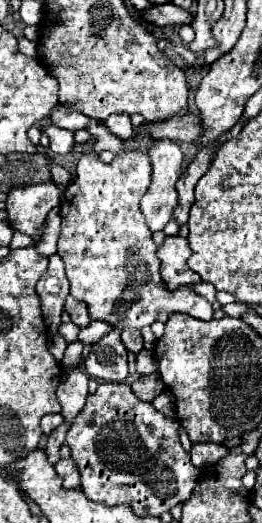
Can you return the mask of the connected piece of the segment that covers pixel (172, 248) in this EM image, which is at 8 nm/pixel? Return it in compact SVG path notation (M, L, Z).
M180 236L166 238L164 244L158 248L158 258L162 260L160 276L162 276L166 288L176 290L180 286L190 286L190 284L200 282L200 276L196 272L192 272L186 264L188 256L190 256L188 240L180 238Z

